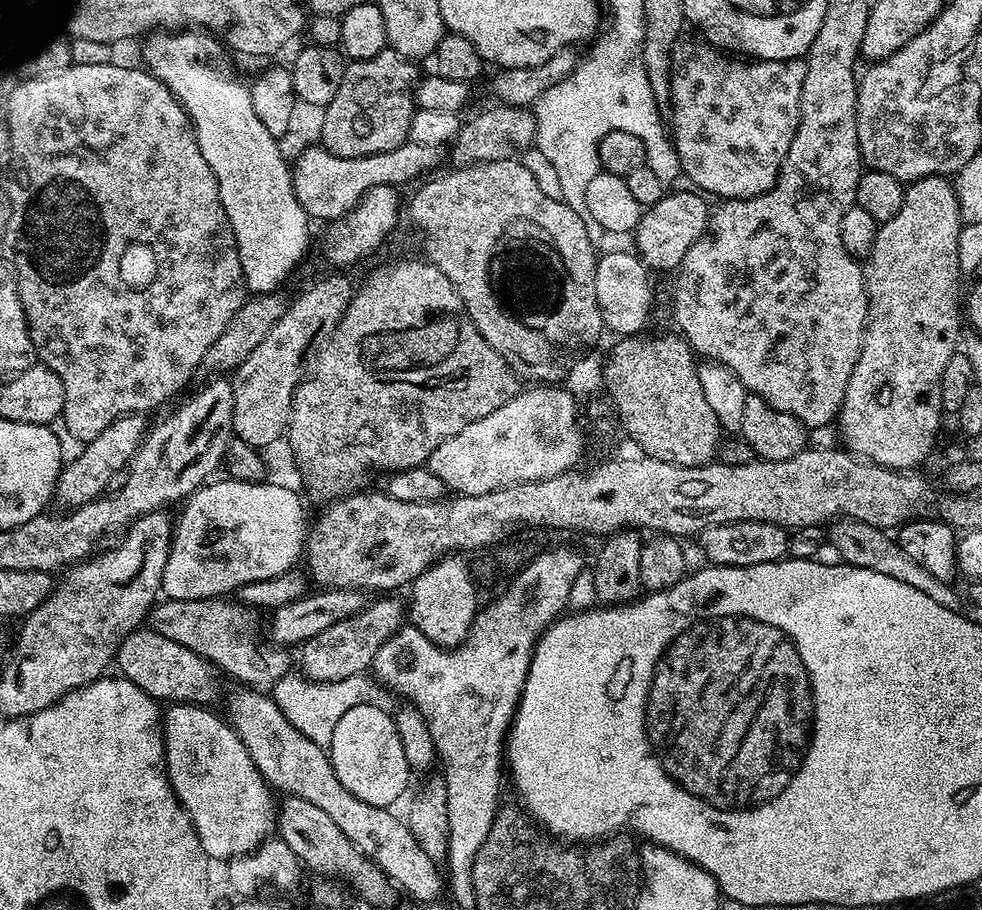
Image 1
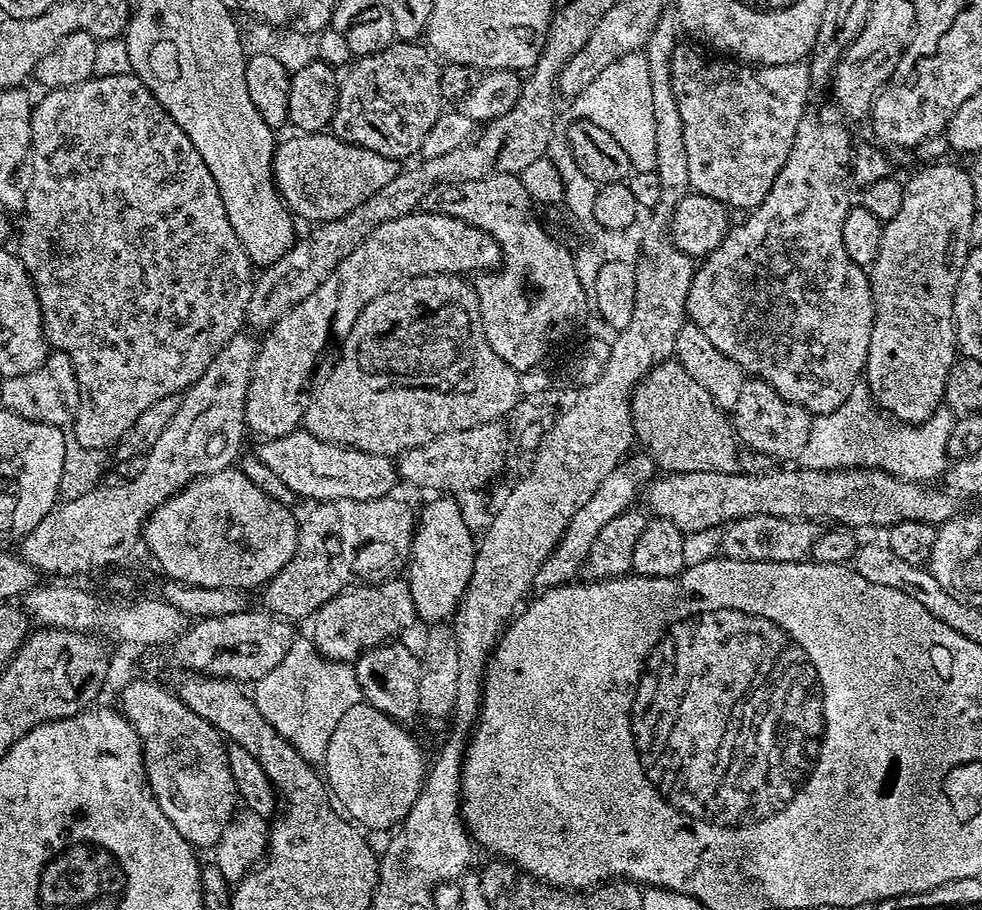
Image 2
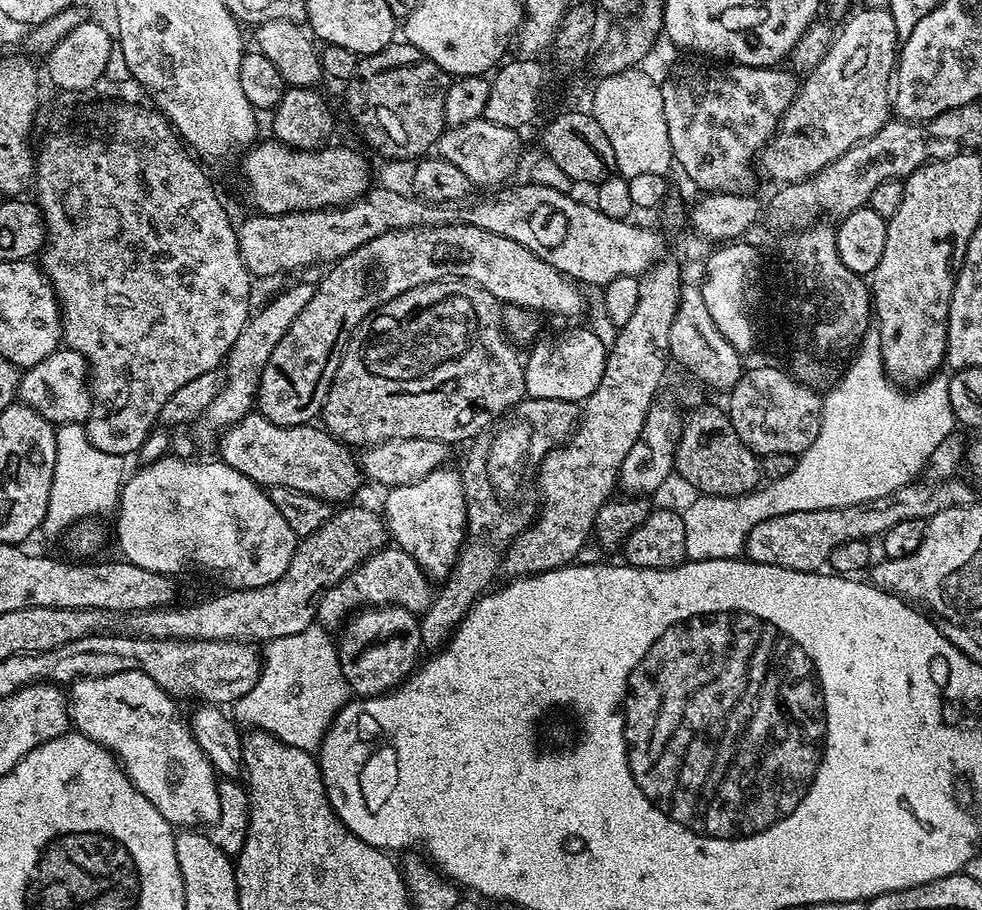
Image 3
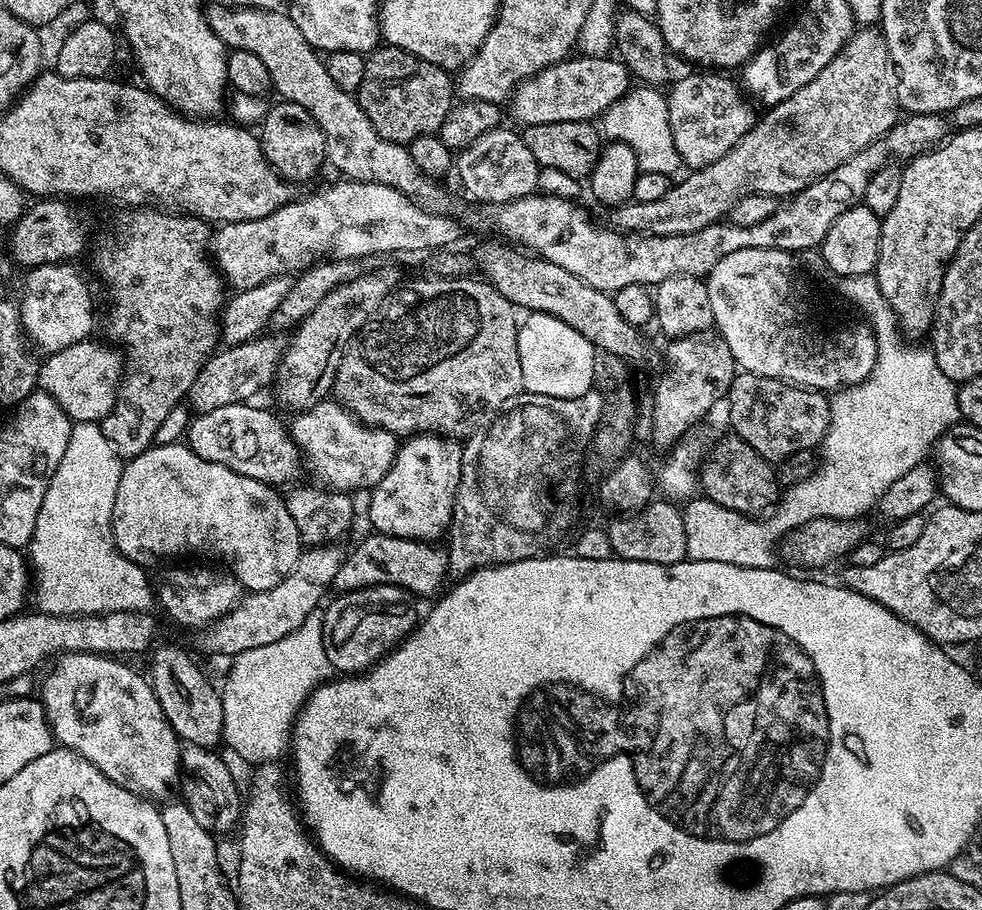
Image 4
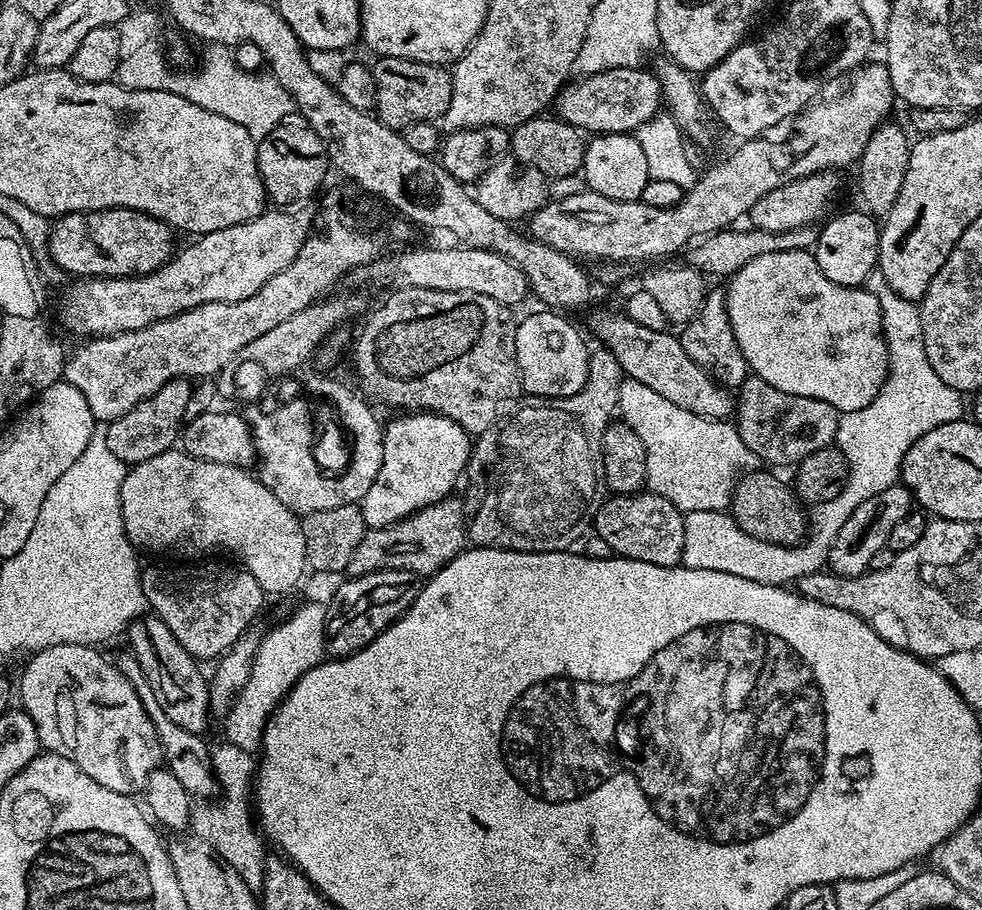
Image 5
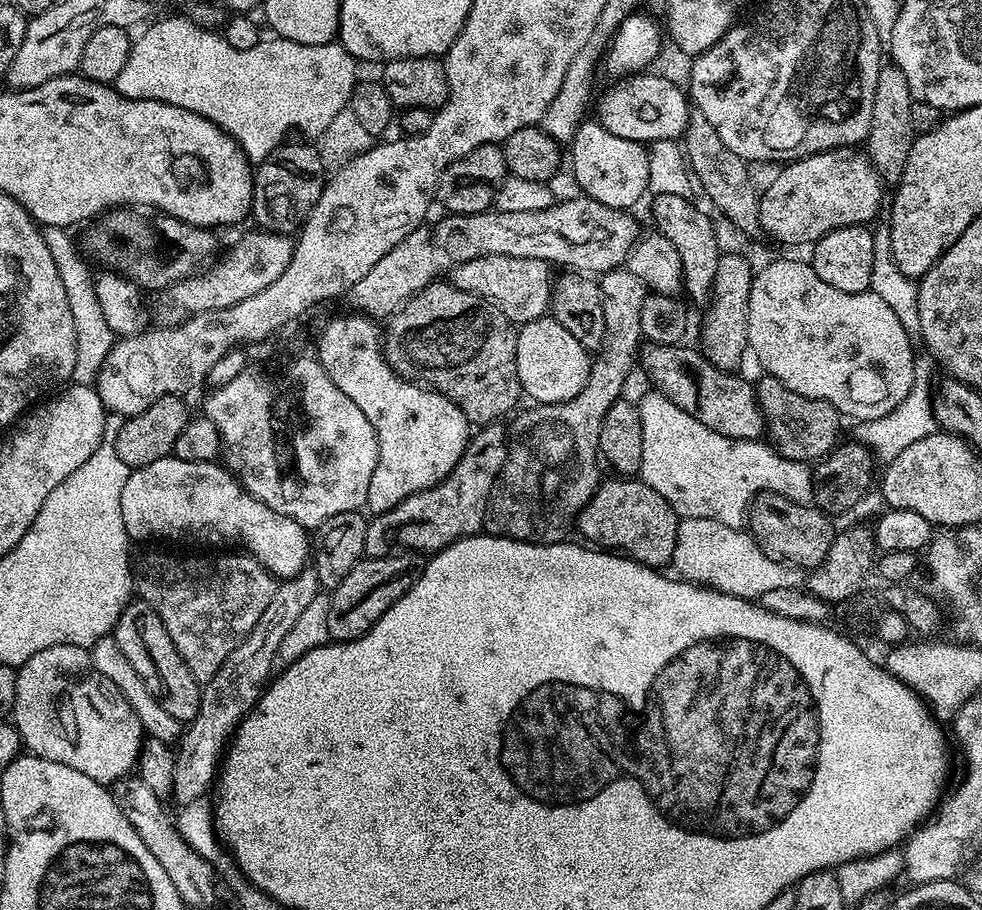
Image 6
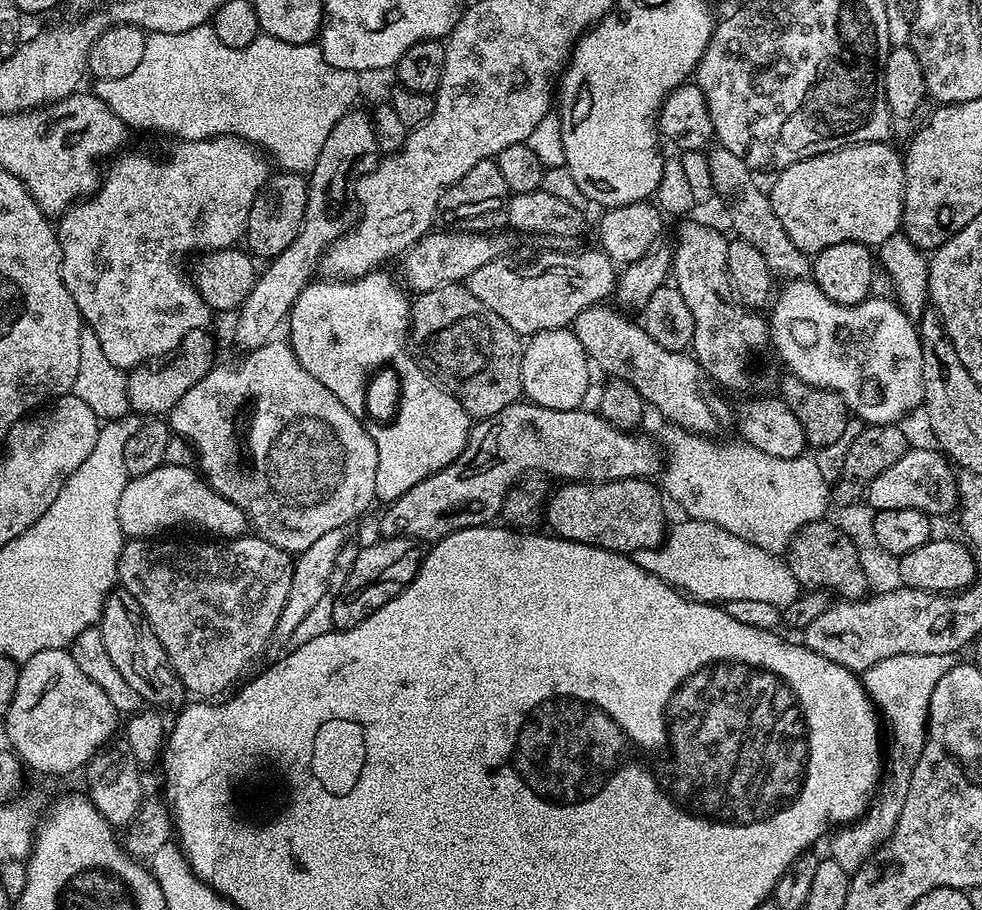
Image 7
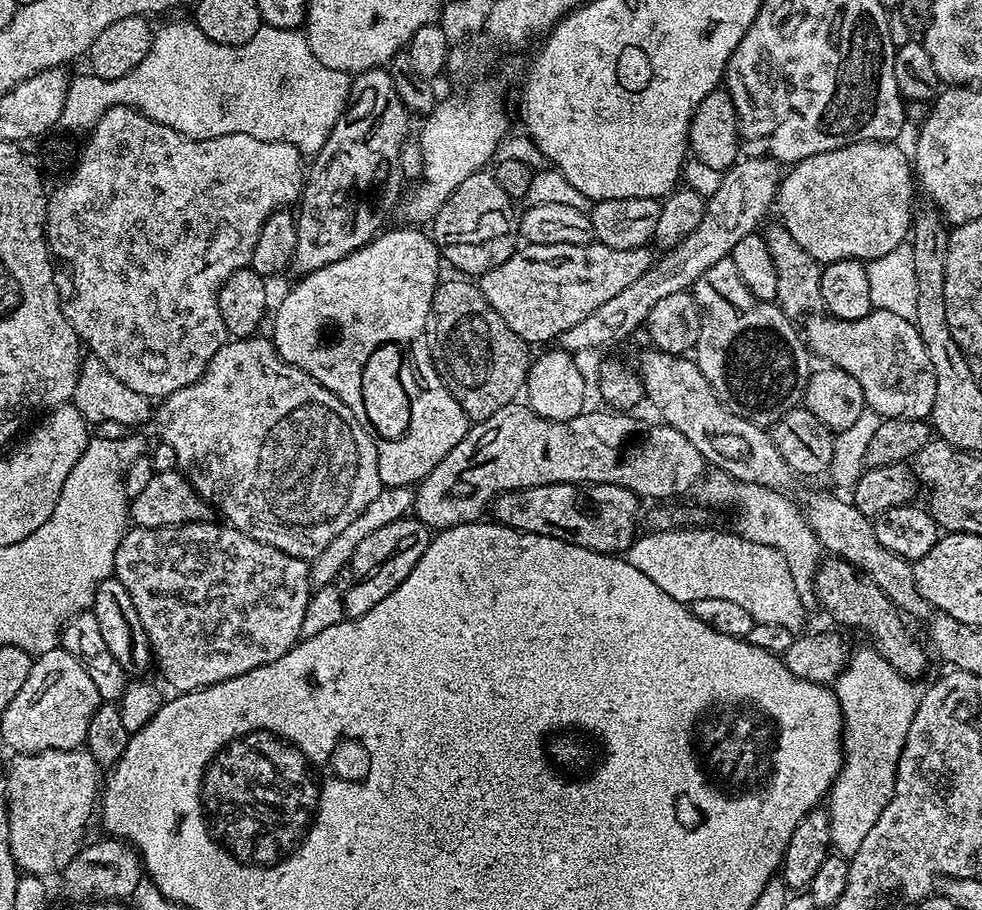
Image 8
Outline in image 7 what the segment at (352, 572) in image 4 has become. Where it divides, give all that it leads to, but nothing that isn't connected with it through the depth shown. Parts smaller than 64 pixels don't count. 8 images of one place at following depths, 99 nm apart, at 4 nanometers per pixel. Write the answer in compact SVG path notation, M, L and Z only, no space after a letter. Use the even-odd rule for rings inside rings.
M517 402L498 410L498 414L479 421L469 431L468 441L450 466L438 470L433 476L427 476L418 486L410 486L406 494L391 501L380 520L381 533L385 537L412 536L417 542L435 542L463 528L479 528L493 523L495 516L501 515L504 498L512 491L516 480L529 468L532 472L549 472L552 476L561 476L564 482L595 482L649 479L655 477L662 468L662 454L644 436L614 427L601 418L597 411L584 412L580 408L554 410L541 404Z

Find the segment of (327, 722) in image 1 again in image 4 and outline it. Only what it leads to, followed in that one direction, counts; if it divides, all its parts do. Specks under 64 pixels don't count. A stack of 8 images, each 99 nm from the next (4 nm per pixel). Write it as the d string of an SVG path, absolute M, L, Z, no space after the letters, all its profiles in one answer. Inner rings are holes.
M314 610L294 634L232 657L232 666L226 673L228 682L222 686L222 740L242 759L274 762L283 752L285 755L305 704L317 688L333 679L334 669L324 642L323 626L323 615Z

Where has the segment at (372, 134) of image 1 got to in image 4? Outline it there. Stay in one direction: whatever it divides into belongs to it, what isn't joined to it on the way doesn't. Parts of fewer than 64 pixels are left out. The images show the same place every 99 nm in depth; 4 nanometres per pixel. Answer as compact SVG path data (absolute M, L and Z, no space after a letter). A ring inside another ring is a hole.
M380 46L367 53L358 99L366 118L386 138L395 144L411 145L419 136L439 133L452 113L454 80L445 69L434 66L401 48Z

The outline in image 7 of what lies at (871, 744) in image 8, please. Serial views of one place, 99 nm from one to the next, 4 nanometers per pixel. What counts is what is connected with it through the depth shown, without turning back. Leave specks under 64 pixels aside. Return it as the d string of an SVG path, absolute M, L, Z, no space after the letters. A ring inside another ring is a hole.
M898 654L894 658L882 658L882 662L874 662L862 674L862 683L872 703L876 705L879 715L886 721L886 732L892 735L892 749L886 752L886 771L864 813L858 820L841 827L840 832L832 840L832 852L830 859L838 862L842 870L849 874L857 872L863 864L872 859L876 849L888 839L898 822L898 814L902 814L902 802L906 802L906 790L910 790L910 778L914 766L920 757L920 751L924 745L924 737L928 727L928 703L930 694L934 694L934 686L938 686L938 678L946 674L954 663L952 656L939 656L938 654Z

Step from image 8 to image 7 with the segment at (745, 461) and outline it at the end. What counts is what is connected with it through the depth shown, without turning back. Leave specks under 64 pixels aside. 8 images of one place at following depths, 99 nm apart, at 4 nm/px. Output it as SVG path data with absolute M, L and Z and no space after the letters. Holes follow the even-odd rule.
M599 304L582 310L572 323L575 336L582 343L591 363L596 364L609 377L630 382L642 394L649 409L657 408L665 421L671 422L688 432L707 433L708 423L712 420L712 408L700 389L702 369L687 351L675 352L658 346L650 334L639 323L628 324L626 317L615 307Z

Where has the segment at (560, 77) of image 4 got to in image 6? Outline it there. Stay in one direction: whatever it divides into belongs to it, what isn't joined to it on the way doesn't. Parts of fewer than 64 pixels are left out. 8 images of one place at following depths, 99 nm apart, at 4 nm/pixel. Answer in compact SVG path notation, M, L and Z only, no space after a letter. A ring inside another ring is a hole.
M635 73L633 76L617 81L616 85L608 89L598 106L597 123L609 130L610 134L615 134L618 138L626 138L627 141L638 141L643 144L651 144L660 140L677 141L685 135L690 126L690 120L688 120L689 99L685 91L681 87L679 89L670 79L650 73Z

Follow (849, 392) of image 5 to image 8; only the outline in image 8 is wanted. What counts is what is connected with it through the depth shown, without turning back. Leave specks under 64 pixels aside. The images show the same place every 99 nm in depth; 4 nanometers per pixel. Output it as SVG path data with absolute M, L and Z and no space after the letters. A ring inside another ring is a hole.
M881 308L873 310L870 314L866 314L866 318L858 318L857 320L839 320L827 314L812 314L803 321L802 324L802 340L806 345L807 351L813 357L821 356L825 365L841 368L846 370L846 374L850 374L854 378L858 378L858 386L862 386L864 391L864 403L871 411L874 411L882 418L903 418L906 420L928 420L932 414L934 406L934 370L930 362L930 354L926 354L926 342L922 342L920 331L917 330L915 323L906 318L898 318L898 314L890 314L890 310L882 310Z

